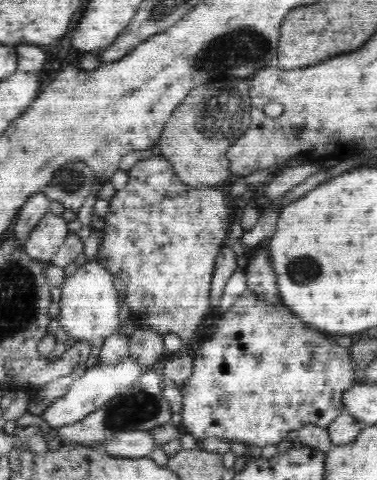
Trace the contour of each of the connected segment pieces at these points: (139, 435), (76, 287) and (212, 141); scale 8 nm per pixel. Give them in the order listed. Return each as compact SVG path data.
M122 430L99 448L113 457L142 458L154 452L156 443L150 431Z
M96 260L80 261L76 272L67 277L61 289L60 312L56 319L69 336L73 336L77 342L102 345L108 336L116 332L121 321L119 301L122 296L117 292L114 276Z
M225 78L193 88L164 125L158 142L160 155L170 163L176 177L190 187L221 186L231 174L228 149L234 138L250 128L250 94L246 80Z

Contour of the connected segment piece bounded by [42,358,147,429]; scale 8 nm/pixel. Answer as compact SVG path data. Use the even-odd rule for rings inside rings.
M133 358L116 365L98 365L89 368L86 374L80 376L78 380L72 380L72 383L68 386L68 392L62 398L58 398L54 404L50 404L44 410L42 418L46 420L48 426L54 429L74 424L74 422L82 420L87 414L100 410L116 395L128 392L130 386L146 372L147 368L143 368L143 365Z

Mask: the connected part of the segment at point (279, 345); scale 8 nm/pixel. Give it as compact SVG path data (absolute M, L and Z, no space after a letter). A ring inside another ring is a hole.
M247 292L238 298L228 310L221 313L221 318L216 321L216 328L212 332L212 336L201 342L199 348L193 354L193 375L186 380L185 384L179 387L182 402L182 422L180 426L186 433L190 433L198 441L198 448L202 449L201 441L209 436L221 438L224 441L239 441L245 445L268 446L268 444L277 445L282 440L287 439L288 432L304 428L308 424L327 428L327 426L337 419L337 416L343 412L344 392L354 386L354 374L356 366L352 364L352 357L346 347L340 348L336 346L332 340L326 340L324 334L320 334L320 330L312 330L312 327L306 328L306 323L301 320L300 316L296 316L290 312L289 307L282 304L264 304L262 300L256 299L251 292Z

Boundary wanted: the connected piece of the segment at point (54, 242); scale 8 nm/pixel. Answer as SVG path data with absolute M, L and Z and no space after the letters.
M48 213L42 216L25 242L25 252L36 262L49 264L68 236L67 222L62 216Z

